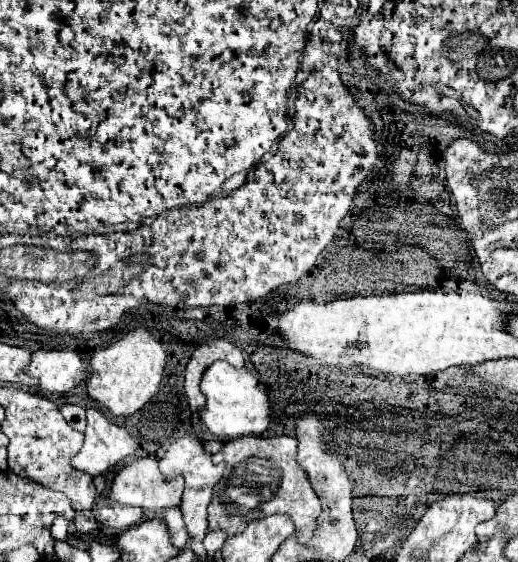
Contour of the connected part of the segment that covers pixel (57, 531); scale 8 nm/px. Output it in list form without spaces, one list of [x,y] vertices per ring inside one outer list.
[[[58,516],[52,524],[51,528],[51,534],[52,537],[61,540],[61,541],[67,541],[68,540],[68,534],[67,532],[63,532],[63,526],[68,526],[69,521],[67,521],[63,516]]]

